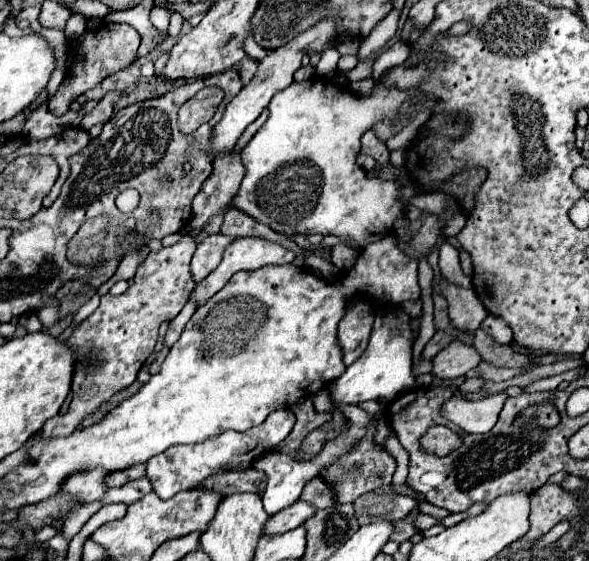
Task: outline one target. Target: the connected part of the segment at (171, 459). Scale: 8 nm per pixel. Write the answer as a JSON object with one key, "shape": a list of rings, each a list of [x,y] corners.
{"shape":[[[277,410],[277,412],[269,414],[263,424],[253,426],[253,428],[249,428],[245,432],[225,430],[223,434],[219,434],[215,438],[207,438],[203,442],[197,442],[197,444],[169,448],[163,454],[159,454],[159,456],[155,456],[146,462],[146,477],[152,483],[153,491],[161,499],[169,499],[173,494],[177,494],[181,490],[197,488],[199,482],[203,482],[209,474],[223,472],[225,470],[223,466],[227,466],[227,464],[233,470],[237,466],[245,468],[255,460],[255,456],[261,456],[265,452],[277,450],[281,446],[281,442],[293,430],[293,424],[295,424],[295,414],[291,410]]]}

